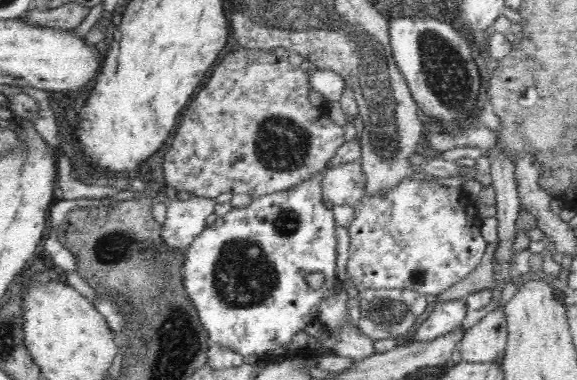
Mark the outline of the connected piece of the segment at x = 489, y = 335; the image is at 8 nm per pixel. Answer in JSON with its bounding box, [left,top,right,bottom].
[457,306,507,362]

